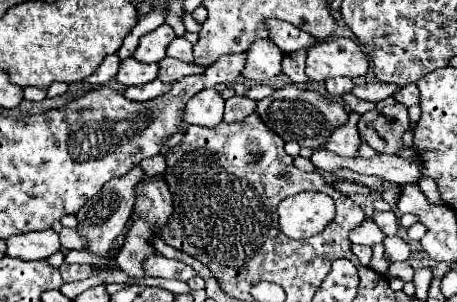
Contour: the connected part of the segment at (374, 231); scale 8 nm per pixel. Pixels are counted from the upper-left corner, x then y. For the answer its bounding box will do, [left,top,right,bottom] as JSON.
[349,219,385,247]

